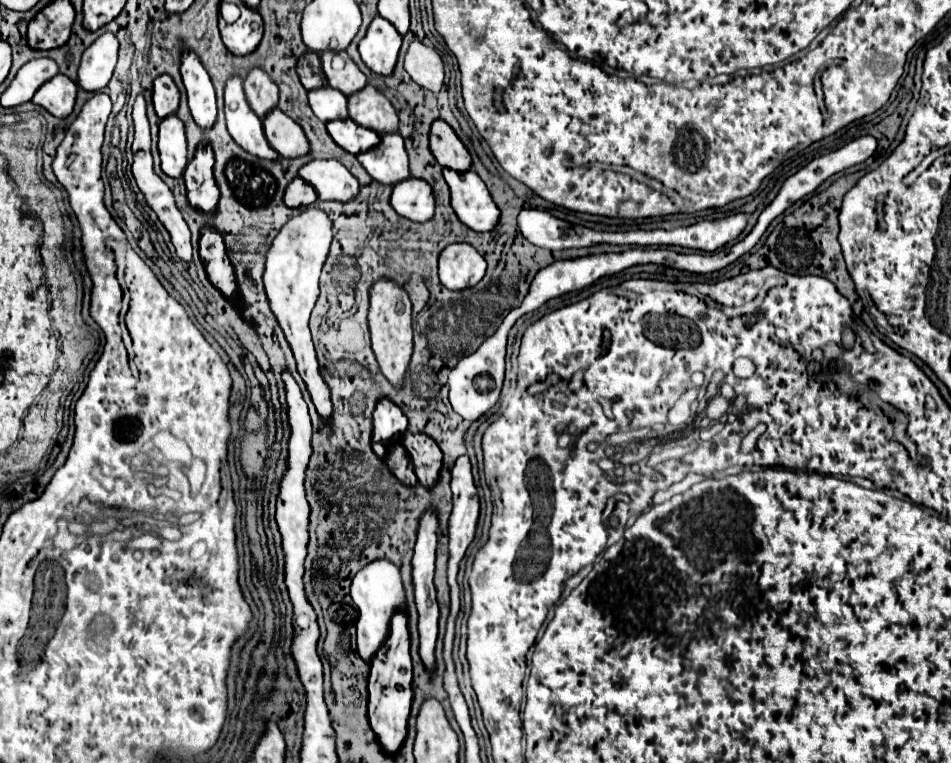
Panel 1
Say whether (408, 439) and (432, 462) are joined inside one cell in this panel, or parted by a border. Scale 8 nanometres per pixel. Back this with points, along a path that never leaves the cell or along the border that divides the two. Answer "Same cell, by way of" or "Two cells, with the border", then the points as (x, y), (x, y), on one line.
Same cell, by way of (420, 451)

